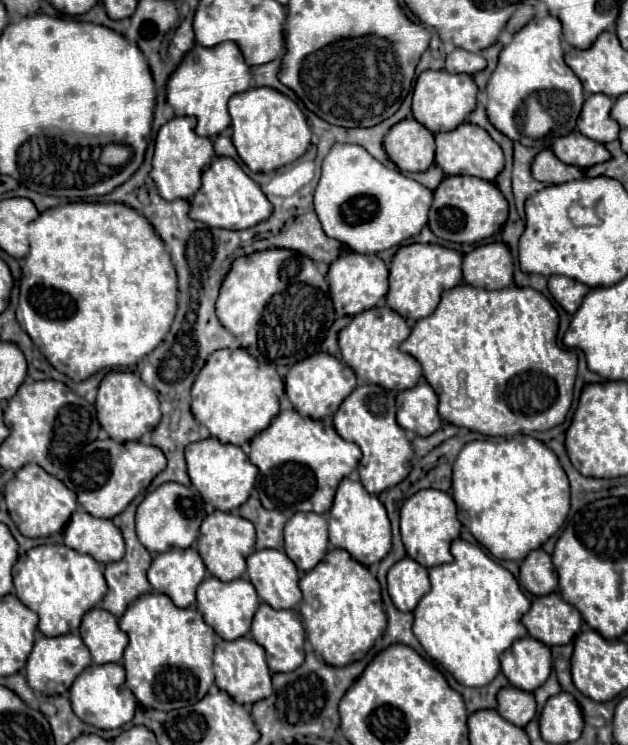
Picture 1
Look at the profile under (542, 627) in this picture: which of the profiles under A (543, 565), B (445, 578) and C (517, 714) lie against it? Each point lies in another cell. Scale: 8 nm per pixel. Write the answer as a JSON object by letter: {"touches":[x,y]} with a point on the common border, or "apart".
{"A":{"touches":[547,593]},"B":{"touches":[523,616]},"C":"apart"}

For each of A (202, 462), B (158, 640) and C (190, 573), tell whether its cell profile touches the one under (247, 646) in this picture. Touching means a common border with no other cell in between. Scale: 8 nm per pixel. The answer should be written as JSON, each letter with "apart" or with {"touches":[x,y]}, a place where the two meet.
{"A":"apart","B":{"touches":[212,662]},"C":"apart"}

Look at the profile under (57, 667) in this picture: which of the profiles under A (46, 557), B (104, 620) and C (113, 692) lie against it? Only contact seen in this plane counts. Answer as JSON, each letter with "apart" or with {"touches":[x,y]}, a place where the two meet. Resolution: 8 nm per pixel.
{"A":{"touches":[58,634]},"B":{"touches":[85,646]},"C":{"touches":[78,675]}}

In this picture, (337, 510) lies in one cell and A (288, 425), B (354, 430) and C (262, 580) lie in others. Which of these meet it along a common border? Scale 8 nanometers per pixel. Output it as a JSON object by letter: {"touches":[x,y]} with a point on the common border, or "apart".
{"A":{"touches":[336,490]},"B":{"touches":[364,487]},"C":"apart"}

